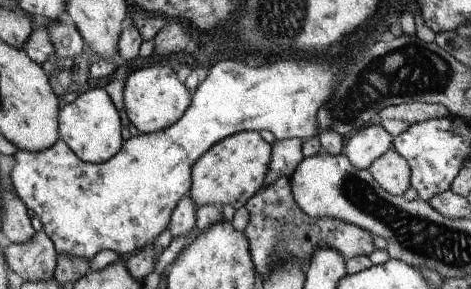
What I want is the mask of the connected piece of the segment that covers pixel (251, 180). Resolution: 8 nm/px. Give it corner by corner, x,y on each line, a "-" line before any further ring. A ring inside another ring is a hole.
242,131
220,141
206,151
192,167
188,196
198,208
204,205
221,208
226,204
234,206
236,210
245,207
265,185
271,154
272,146
266,143
258,132

